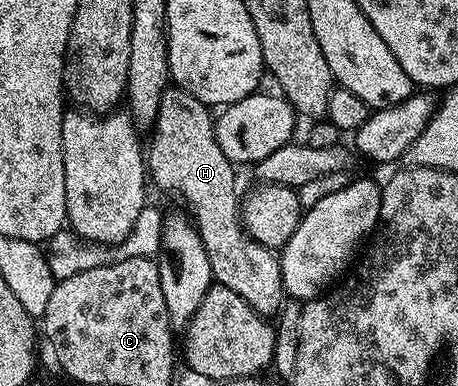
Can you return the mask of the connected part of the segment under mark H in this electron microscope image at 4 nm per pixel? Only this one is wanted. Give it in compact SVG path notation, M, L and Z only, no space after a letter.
M183 88L165 89L160 101L160 108L156 113L155 130L156 135L152 138L152 155L148 154L146 158L147 169L152 171L160 166L160 174L164 178L170 177L172 170L176 170L176 178L180 181L180 190L184 193L185 200L192 205L190 214L194 219L196 229L200 231L200 239L208 253L213 279L219 285L230 288L230 292L238 292L238 296L242 296L242 300L246 300L246 304L250 304L250 308L254 308L257 314L261 316L279 315L280 307L283 306L286 299L279 257L267 246L249 240L239 229L236 231L232 226L224 226L224 222L232 222L235 218L237 221L238 218L236 174L232 171L235 170L234 163L218 148L214 133L214 120L210 115L209 107Z

